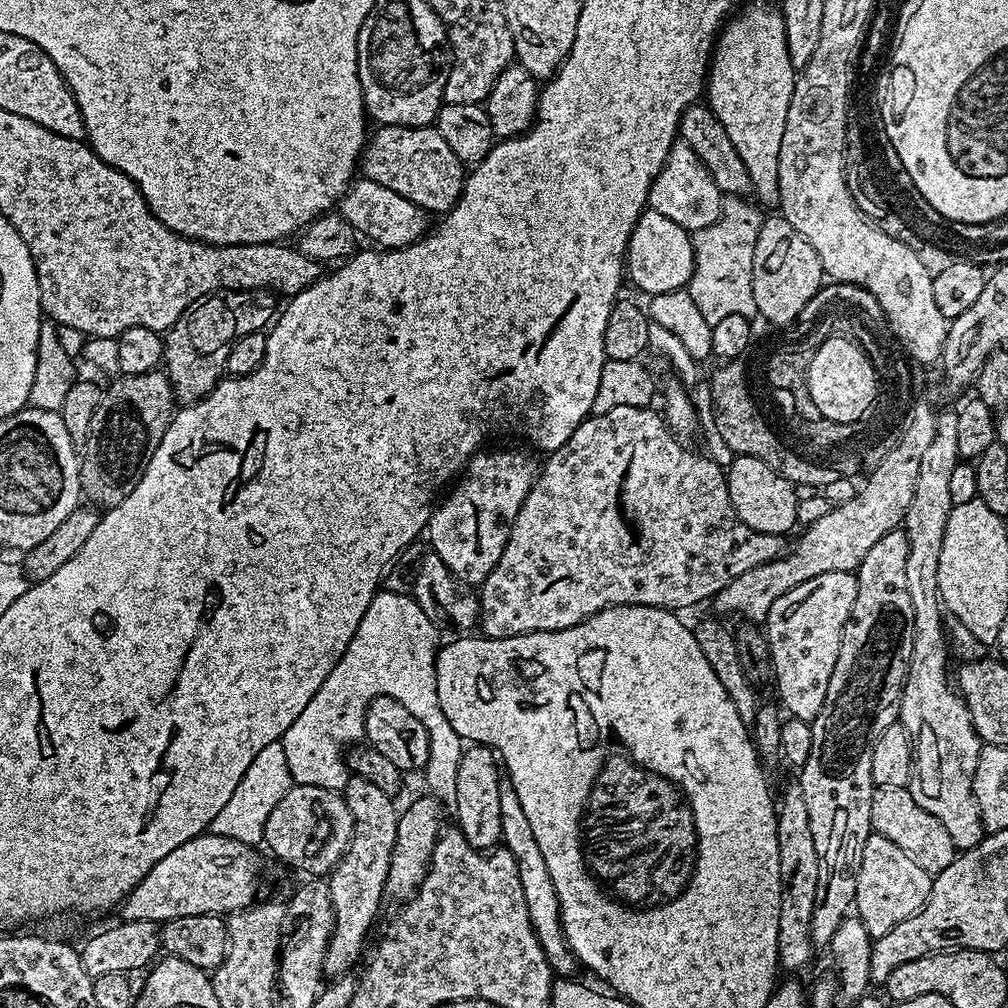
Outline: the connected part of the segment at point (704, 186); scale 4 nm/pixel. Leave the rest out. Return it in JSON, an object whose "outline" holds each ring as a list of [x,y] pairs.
{"outline":[[[683,142],[673,144],[658,178],[650,186],[648,208],[670,218],[690,233],[702,230],[717,220],[722,211],[722,193],[712,175],[702,166],[698,154]]]}

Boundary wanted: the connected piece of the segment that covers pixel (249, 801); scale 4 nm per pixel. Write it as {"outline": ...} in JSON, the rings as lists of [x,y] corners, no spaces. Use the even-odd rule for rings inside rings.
{"outline":[[[283,743],[266,746],[259,754],[254,754],[254,762],[250,762],[246,774],[242,774],[242,782],[238,782],[226,806],[222,806],[222,811],[215,816],[210,829],[211,835],[234,838],[243,844],[259,845],[264,838],[267,818],[292,786],[292,775],[286,762]]]}

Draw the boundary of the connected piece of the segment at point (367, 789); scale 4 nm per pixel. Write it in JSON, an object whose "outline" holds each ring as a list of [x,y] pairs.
{"outline":[[[349,775],[342,795],[354,822],[352,840],[349,841],[344,856],[327,877],[330,902],[334,910],[334,926],[324,959],[324,975],[328,978],[349,975],[353,971],[352,966],[364,952],[368,931],[380,912],[380,903],[385,903],[386,900],[386,874],[390,874],[390,858],[400,821],[398,808],[392,805],[395,804],[393,797],[384,795],[368,779]]]}

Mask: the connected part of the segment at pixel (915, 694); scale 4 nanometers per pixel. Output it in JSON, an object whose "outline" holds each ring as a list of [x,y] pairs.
{"outline":[[[949,410],[949,412],[941,411],[936,418],[936,433],[934,434],[934,438],[930,441],[930,446],[924,451],[924,455],[922,457],[922,466],[918,469],[918,486],[914,486],[914,498],[910,498],[910,510],[906,510],[906,514],[904,515],[903,529],[906,534],[906,538],[910,542],[910,555],[906,558],[906,591],[910,594],[910,606],[914,606],[914,630],[916,633],[914,634],[914,642],[912,643],[912,657],[910,658],[910,666],[908,667],[908,677],[906,678],[906,682],[904,683],[904,693],[900,696],[900,714],[898,717],[899,723],[903,724],[904,728],[908,732],[908,735],[912,738],[912,750],[914,753],[914,775],[912,777],[912,781],[908,783],[907,789],[911,792],[912,797],[914,798],[914,802],[918,802],[918,806],[922,806],[922,810],[930,810],[930,814],[934,814],[934,818],[938,818],[938,822],[942,822],[942,826],[946,826],[946,831],[950,834],[950,838],[954,838],[954,846],[958,850],[963,850],[965,848],[973,848],[974,846],[978,846],[978,842],[983,840],[986,833],[984,830],[984,824],[980,821],[980,811],[978,810],[978,802],[974,798],[974,790],[972,789],[972,783],[974,782],[974,770],[978,766],[978,754],[980,753],[982,747],[982,741],[980,736],[974,730],[974,722],[970,718],[970,710],[964,704],[964,699],[960,697],[959,691],[954,687],[953,681],[950,679],[950,672],[948,676],[948,664],[950,665],[950,655],[948,651],[948,642],[945,639],[945,613],[942,611],[942,601],[940,598],[940,587],[938,586],[938,554],[942,554],[942,538],[946,538],[946,522],[950,518],[950,510],[952,509],[954,503],[954,497],[952,497],[952,475],[956,472],[956,464],[959,465],[961,463],[960,455],[958,454],[958,437],[957,437],[957,427],[958,427],[958,418],[956,417],[955,411]]]}

